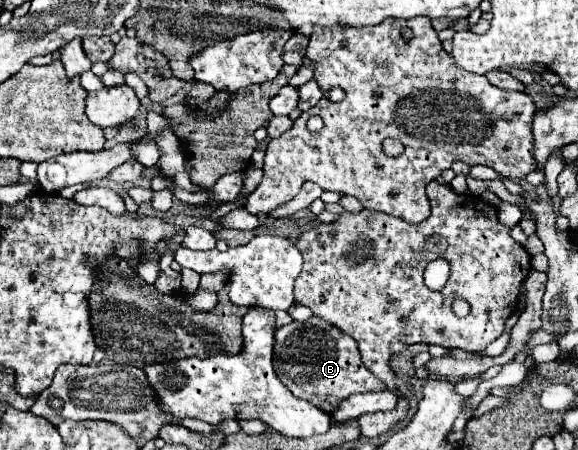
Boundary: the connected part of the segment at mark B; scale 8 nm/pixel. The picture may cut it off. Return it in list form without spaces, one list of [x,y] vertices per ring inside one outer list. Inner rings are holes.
[[[316,316],[306,322],[292,322],[276,330],[274,370],[282,384],[296,398],[312,402],[326,414],[332,414],[332,410],[336,410],[344,398],[356,392],[384,389],[384,382],[378,382],[378,378],[362,364],[356,340]]]

